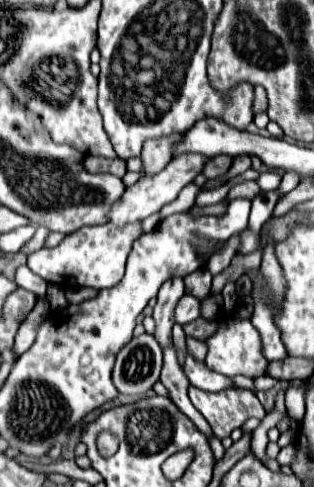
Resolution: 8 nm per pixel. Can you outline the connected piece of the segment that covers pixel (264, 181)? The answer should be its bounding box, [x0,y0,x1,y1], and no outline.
[256,172,280,192]

